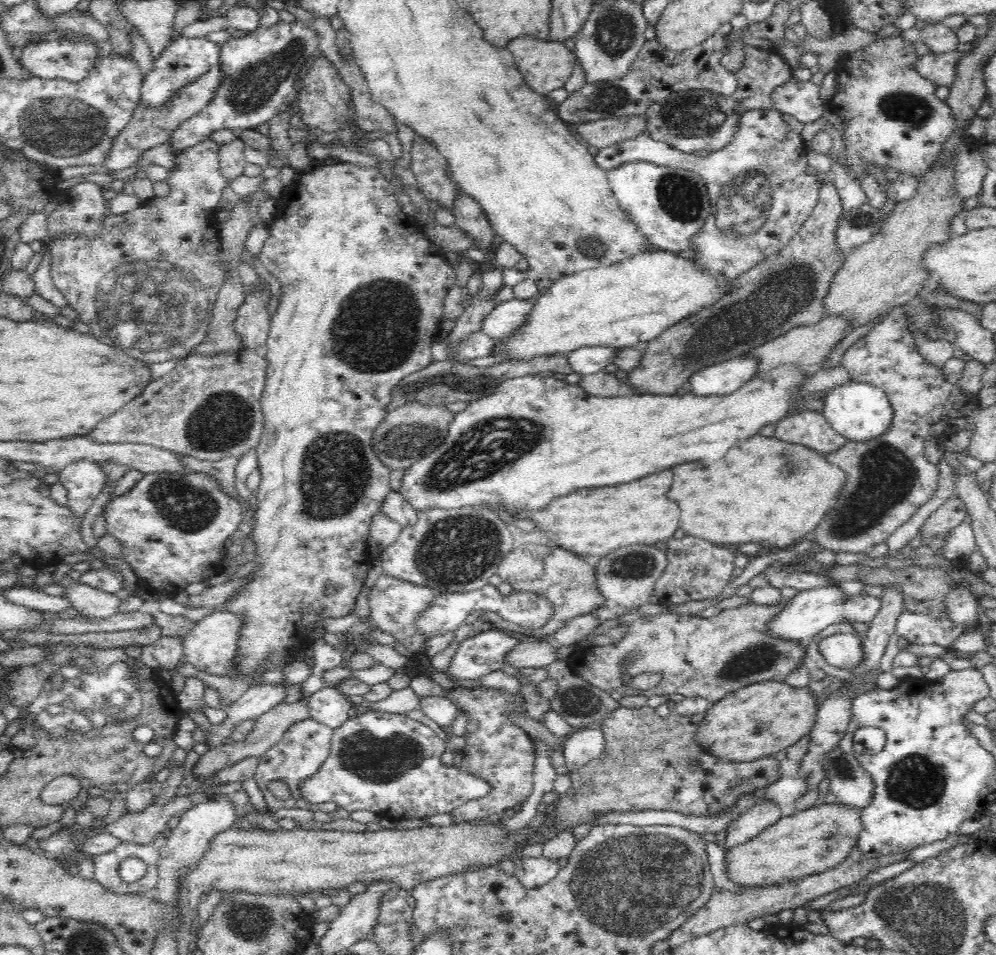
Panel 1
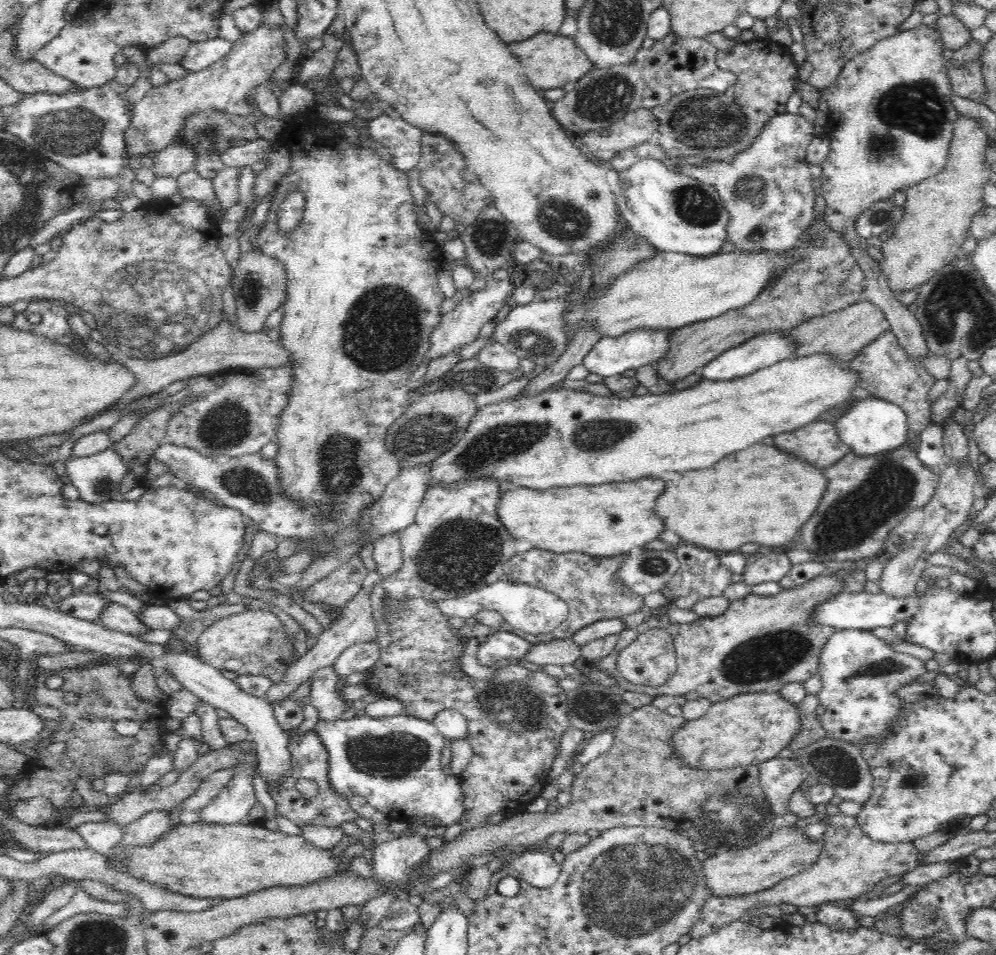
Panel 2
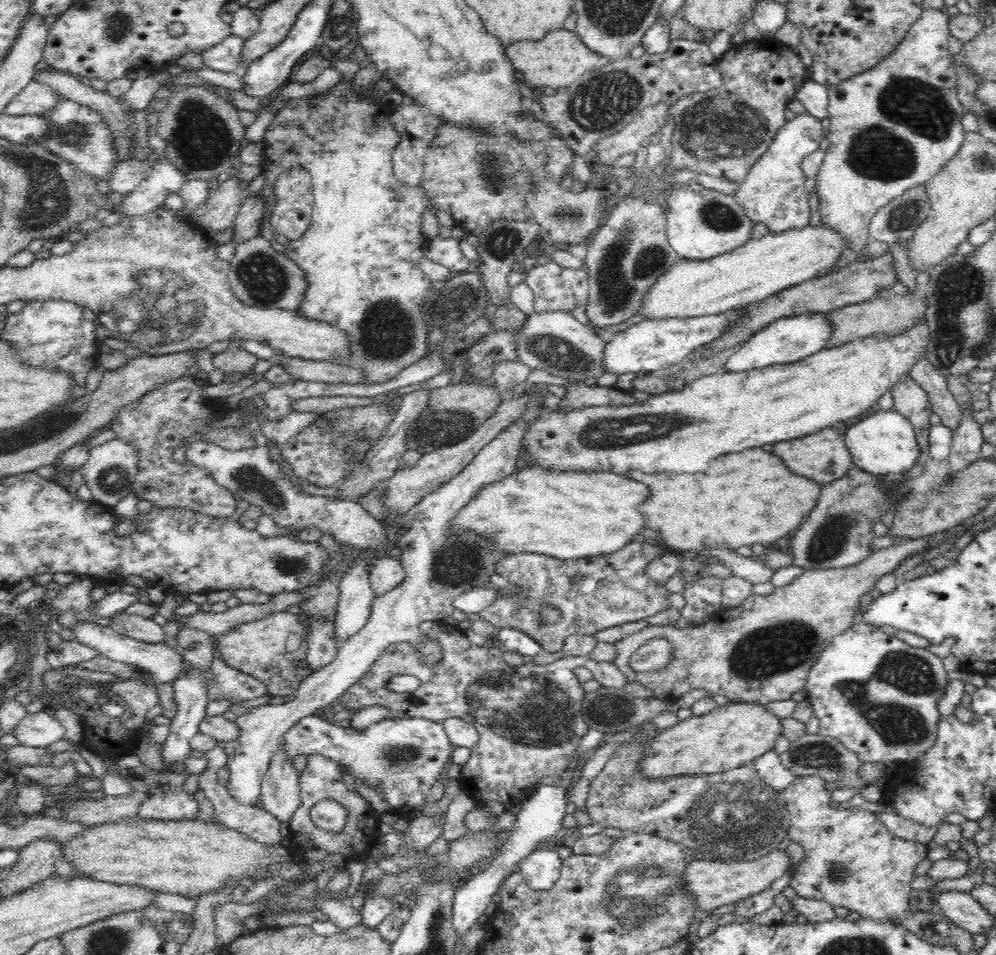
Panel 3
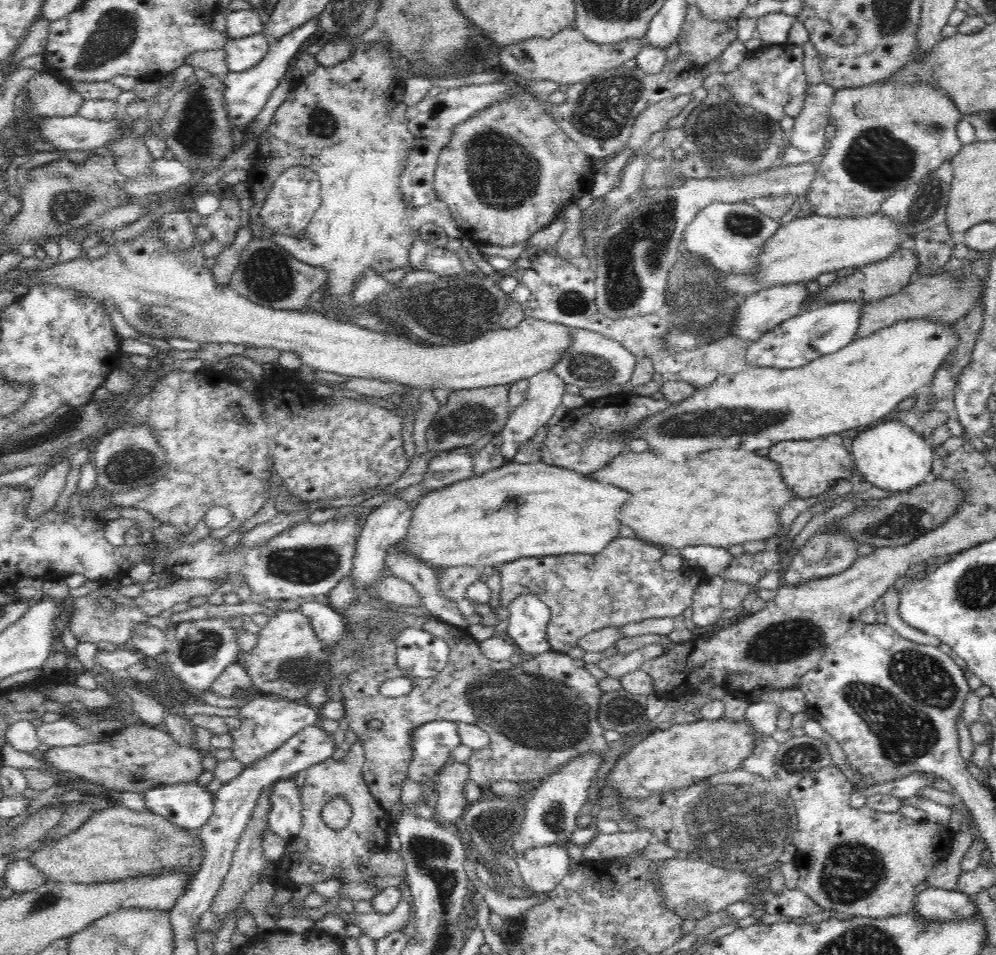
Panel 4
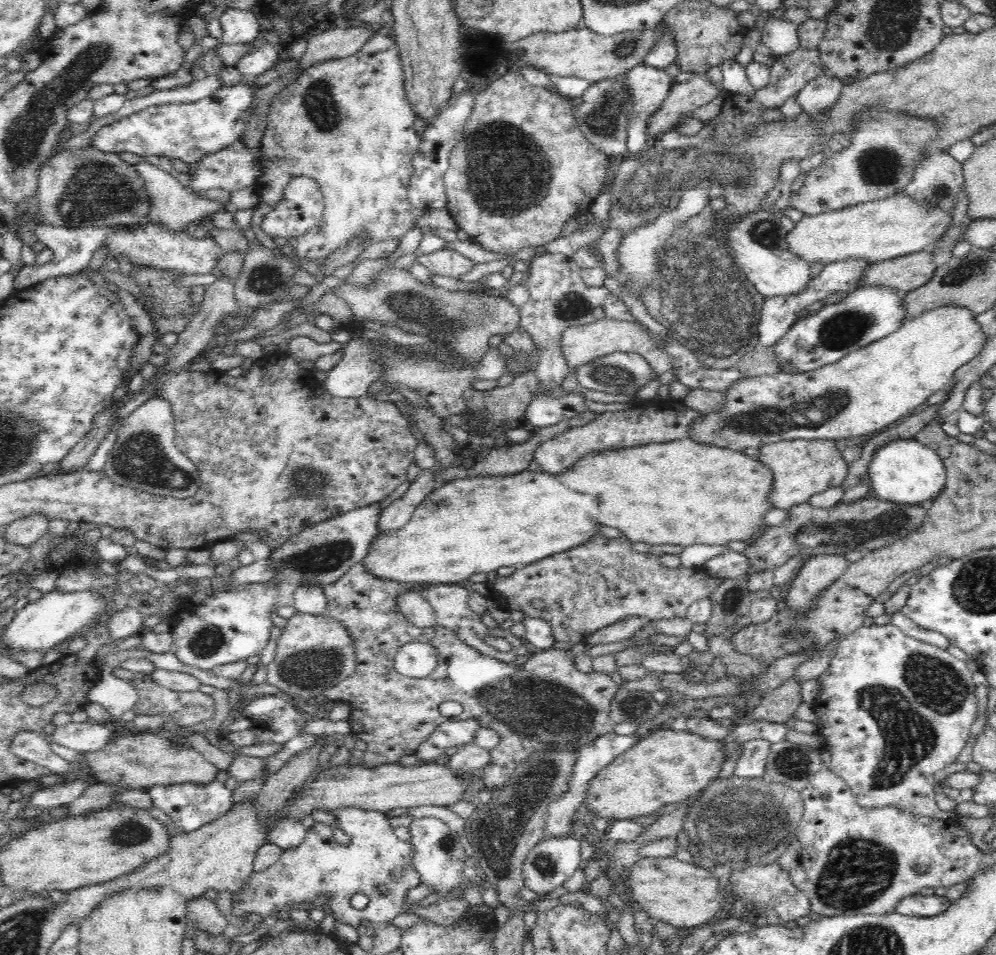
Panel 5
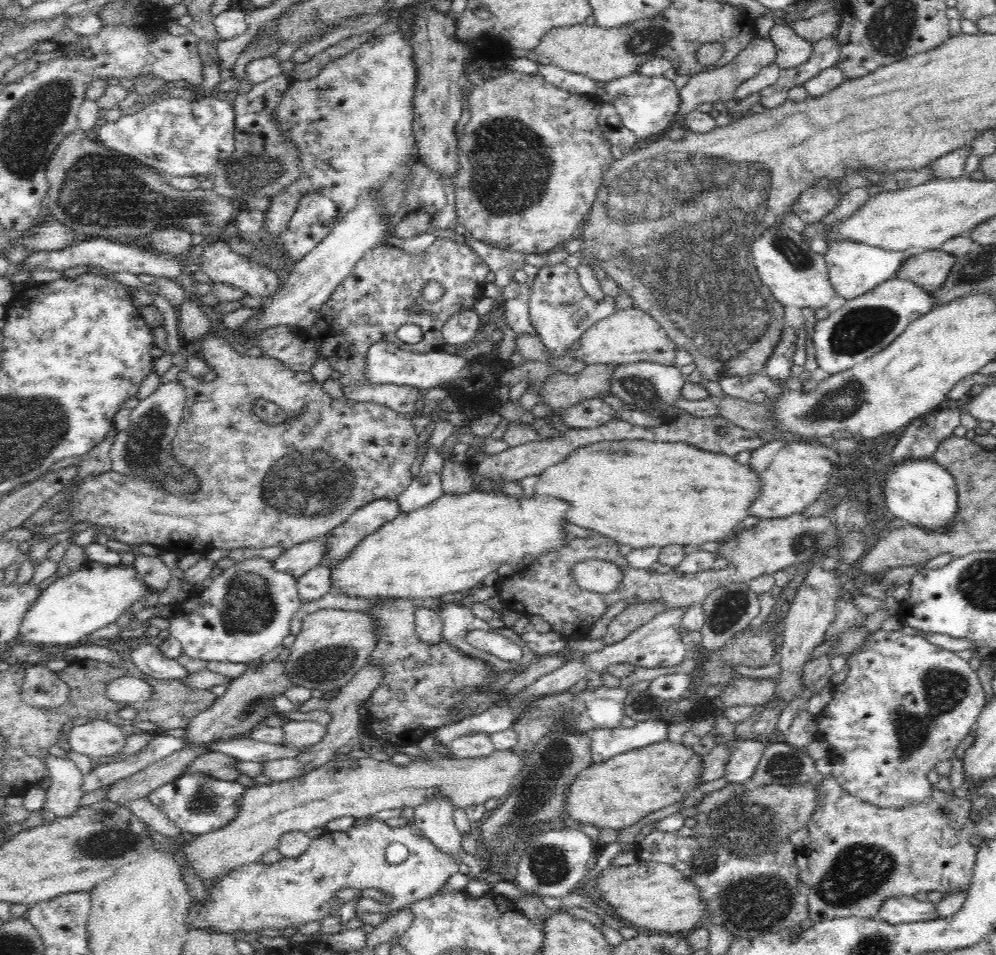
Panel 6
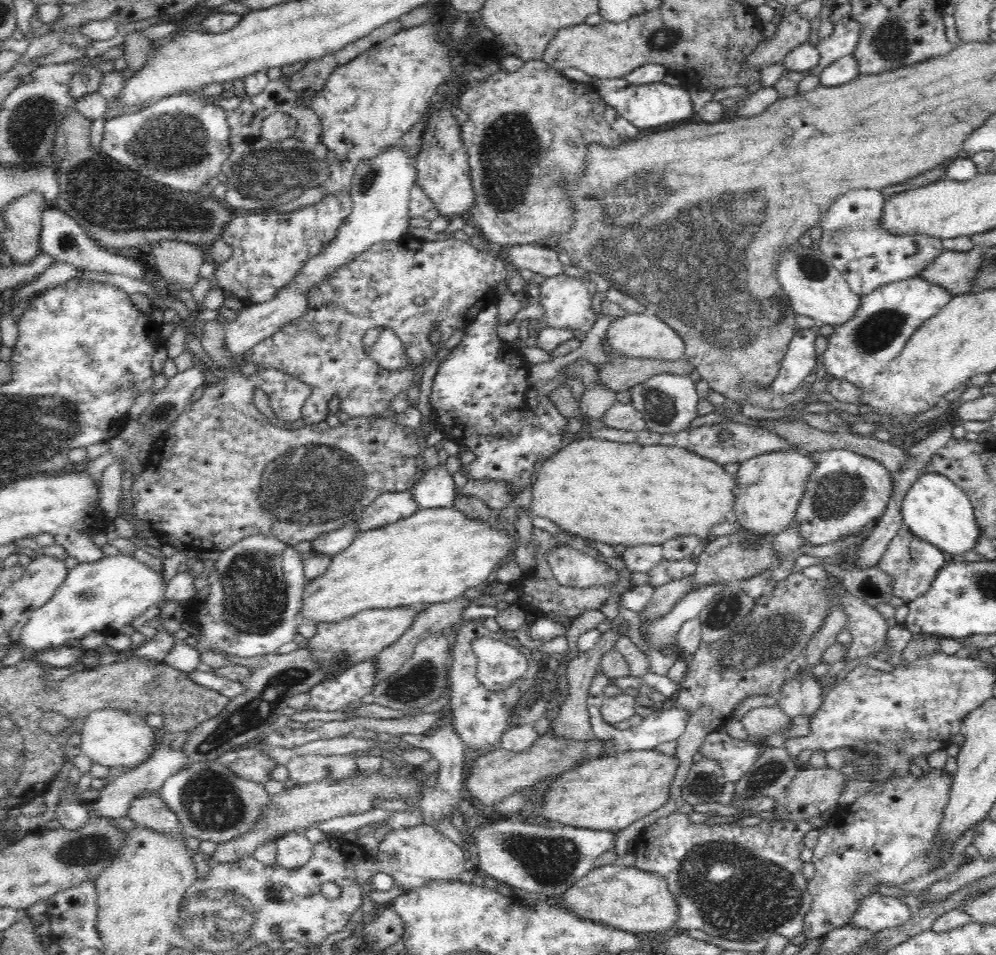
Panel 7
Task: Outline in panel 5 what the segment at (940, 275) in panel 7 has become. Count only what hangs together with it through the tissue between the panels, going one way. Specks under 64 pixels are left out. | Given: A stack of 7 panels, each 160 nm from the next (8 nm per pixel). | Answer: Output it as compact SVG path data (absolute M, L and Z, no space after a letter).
M930 252L911 253L904 257L872 263L863 272L860 287L890 286L899 290L899 294L926 284L938 265Z

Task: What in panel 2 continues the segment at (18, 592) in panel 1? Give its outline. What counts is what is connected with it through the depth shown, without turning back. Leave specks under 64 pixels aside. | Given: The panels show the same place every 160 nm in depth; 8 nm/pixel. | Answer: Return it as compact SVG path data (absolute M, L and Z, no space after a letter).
M75 591L70 596L58 602L58 610L87 621L99 620L100 613L110 599L101 597L96 593L87 594Z

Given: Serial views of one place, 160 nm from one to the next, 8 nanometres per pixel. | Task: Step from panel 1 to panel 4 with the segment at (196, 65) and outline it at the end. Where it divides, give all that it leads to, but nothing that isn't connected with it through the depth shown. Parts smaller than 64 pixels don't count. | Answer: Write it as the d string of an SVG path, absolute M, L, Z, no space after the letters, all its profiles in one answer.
M261 32L249 37L229 38L223 46L228 71L239 73L251 69L264 58L270 45Z

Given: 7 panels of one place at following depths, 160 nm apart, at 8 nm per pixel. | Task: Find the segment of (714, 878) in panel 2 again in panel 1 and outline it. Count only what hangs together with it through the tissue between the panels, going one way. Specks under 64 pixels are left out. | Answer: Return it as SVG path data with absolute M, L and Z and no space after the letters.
M842 803L818 804L804 811L785 813L752 840L726 850L726 873L730 880L747 887L784 884L820 874L839 865L852 852L861 830L861 810Z

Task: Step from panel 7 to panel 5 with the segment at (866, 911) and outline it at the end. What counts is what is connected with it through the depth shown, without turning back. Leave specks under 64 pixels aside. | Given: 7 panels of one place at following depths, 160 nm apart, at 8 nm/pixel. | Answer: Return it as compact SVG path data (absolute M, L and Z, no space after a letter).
M915 893L912 896L902 898L896 906L896 913L911 917L933 917L942 914L951 905L950 899L944 896L920 895Z

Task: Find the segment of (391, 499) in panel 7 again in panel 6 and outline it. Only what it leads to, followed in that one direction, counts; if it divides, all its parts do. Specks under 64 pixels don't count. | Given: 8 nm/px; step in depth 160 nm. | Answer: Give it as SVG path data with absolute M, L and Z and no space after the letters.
M382 498L369 502L366 506L353 512L341 525L322 537L327 544L327 553L321 563L331 569L348 558L352 550L368 536L376 532L388 521L394 520L400 514L397 500Z

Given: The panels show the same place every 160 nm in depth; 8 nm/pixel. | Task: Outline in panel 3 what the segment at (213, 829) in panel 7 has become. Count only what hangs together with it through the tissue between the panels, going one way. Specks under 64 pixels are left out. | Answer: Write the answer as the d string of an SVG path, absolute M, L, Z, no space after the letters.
M182 786L149 792L138 816L144 821L187 821L202 817L194 796L186 793Z

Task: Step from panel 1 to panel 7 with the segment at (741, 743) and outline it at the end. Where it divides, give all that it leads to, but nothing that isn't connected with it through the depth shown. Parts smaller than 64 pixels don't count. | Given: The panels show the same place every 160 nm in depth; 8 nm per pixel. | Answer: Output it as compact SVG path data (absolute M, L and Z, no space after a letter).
M656 749L592 758L584 766L558 776L546 790L542 806L530 812L566 826L620 831L664 806L678 766L680 763L674 755L662 754Z

